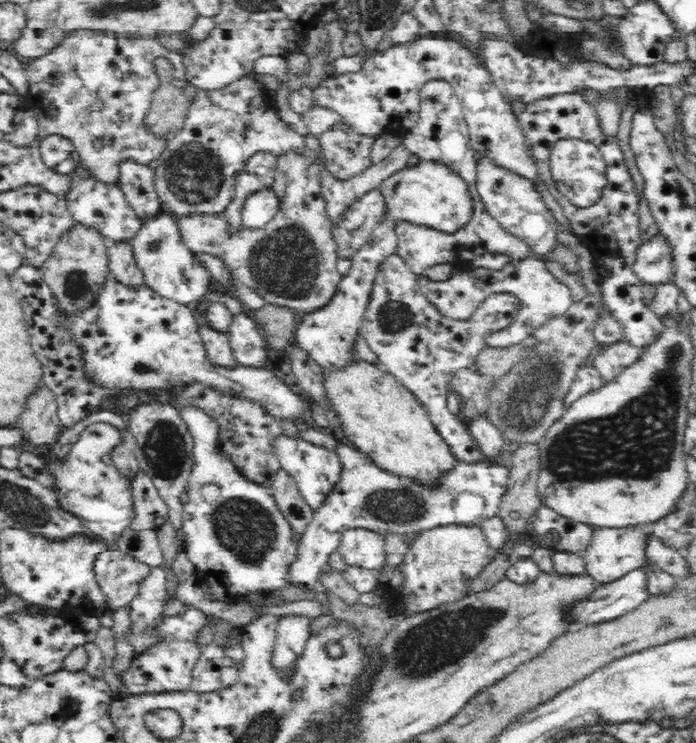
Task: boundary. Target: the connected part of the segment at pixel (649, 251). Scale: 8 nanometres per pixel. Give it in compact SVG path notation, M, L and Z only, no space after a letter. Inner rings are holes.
M662 235L643 242L637 252L635 274L643 283L657 285L674 277L671 248Z

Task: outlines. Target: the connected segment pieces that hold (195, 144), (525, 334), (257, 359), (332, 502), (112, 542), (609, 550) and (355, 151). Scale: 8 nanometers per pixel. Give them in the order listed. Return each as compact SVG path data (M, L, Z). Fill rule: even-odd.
M254 72L222 88L198 89L191 100L184 126L168 138L160 156L160 165L154 169L153 186L163 211L175 217L197 214L221 216L232 203L238 174L255 152L268 151L278 156L282 153L302 152L306 148L305 137L280 120L274 108L268 108L274 104L274 96L262 90L266 90L266 87L256 79Z
M530 257L520 261L512 262L503 270L491 270L486 268L475 268L468 272L454 274L448 280L435 281L426 275L418 275L417 283L424 296L444 316L451 319L469 319L476 307L494 292L508 292L514 294L519 300L519 310L516 321L507 330L496 332L489 337L488 347L506 348L528 342L529 336L552 318L564 314L570 308L570 289L552 276L548 271L546 261Z
M236 314L233 316L226 334L229 337L230 348L238 365L259 369L271 367L268 361L268 358L270 358L268 356L268 343L257 321L252 320L246 314Z
M336 441L333 450L341 463L340 480L327 492L324 502L315 508L313 519L301 534L296 562L290 566L292 584L300 588L318 589L318 572L328 561L328 556L337 550L343 532L348 529L365 528L377 532L386 539L388 534L399 534L405 537L406 534L420 534L420 532L448 526L448 524L480 527L484 520L498 515L501 500L508 485L509 469L505 461L498 464L491 464L487 461L482 463L456 461L451 469L440 476L436 484L424 485L417 482L415 478L391 474L377 465L370 455L344 442Z
M91 424L63 457L50 452L39 454L48 473L54 477L52 489L59 506L79 520L82 534L85 533L95 542L107 546L107 550L116 548L120 536L131 528L130 524L136 518L133 478L120 474L120 470L110 459L110 453L120 442L121 434L115 426Z
M648 524L624 528L596 528L591 534L589 545L582 553L586 561L586 573L590 573L599 584L618 580L622 575L648 562L646 548L652 536Z
M340 124L330 133L321 134L318 139L322 147L322 154L326 158L325 164L328 172L340 180L356 176L359 172L365 171L372 165L370 151L372 143L376 139L375 137L362 136L352 132L352 129L346 124Z

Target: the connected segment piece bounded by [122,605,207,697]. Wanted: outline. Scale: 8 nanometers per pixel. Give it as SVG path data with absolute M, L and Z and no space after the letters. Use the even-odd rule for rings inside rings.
M194 605L187 606L181 613L166 615L160 626L160 641L138 654L131 668L122 677L125 694L138 697L160 695L168 692L186 693L192 687L192 670L199 657L201 645L196 638L206 624L207 615Z

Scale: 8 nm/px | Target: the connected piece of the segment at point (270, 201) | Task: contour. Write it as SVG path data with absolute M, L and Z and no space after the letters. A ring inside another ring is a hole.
M264 188L252 194L243 207L243 226L254 232L264 231L269 223L278 216L282 200L278 199L272 188Z

